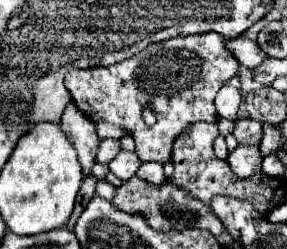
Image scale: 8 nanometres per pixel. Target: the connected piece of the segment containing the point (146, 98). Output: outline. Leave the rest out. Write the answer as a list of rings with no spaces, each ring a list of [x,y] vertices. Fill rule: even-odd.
[[[194,34],[154,42],[136,56],[90,70],[72,70],[66,74],[66,88],[76,106],[92,122],[110,122],[132,130],[138,156],[158,164],[172,160],[172,146],[178,134],[184,134],[196,122],[218,122],[214,98],[218,90],[236,76],[238,62],[222,46],[220,34]],[[152,108],[156,124],[146,126],[142,112]]]

